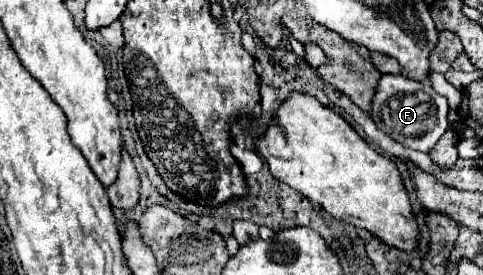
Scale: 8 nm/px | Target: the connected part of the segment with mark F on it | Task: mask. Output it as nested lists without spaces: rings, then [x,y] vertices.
[[[382,75],[372,101],[372,119],[378,125],[378,129],[382,129],[386,135],[402,143],[404,147],[430,153],[448,127],[446,109],[446,97],[438,95],[430,87],[430,83],[424,85],[404,75]]]

